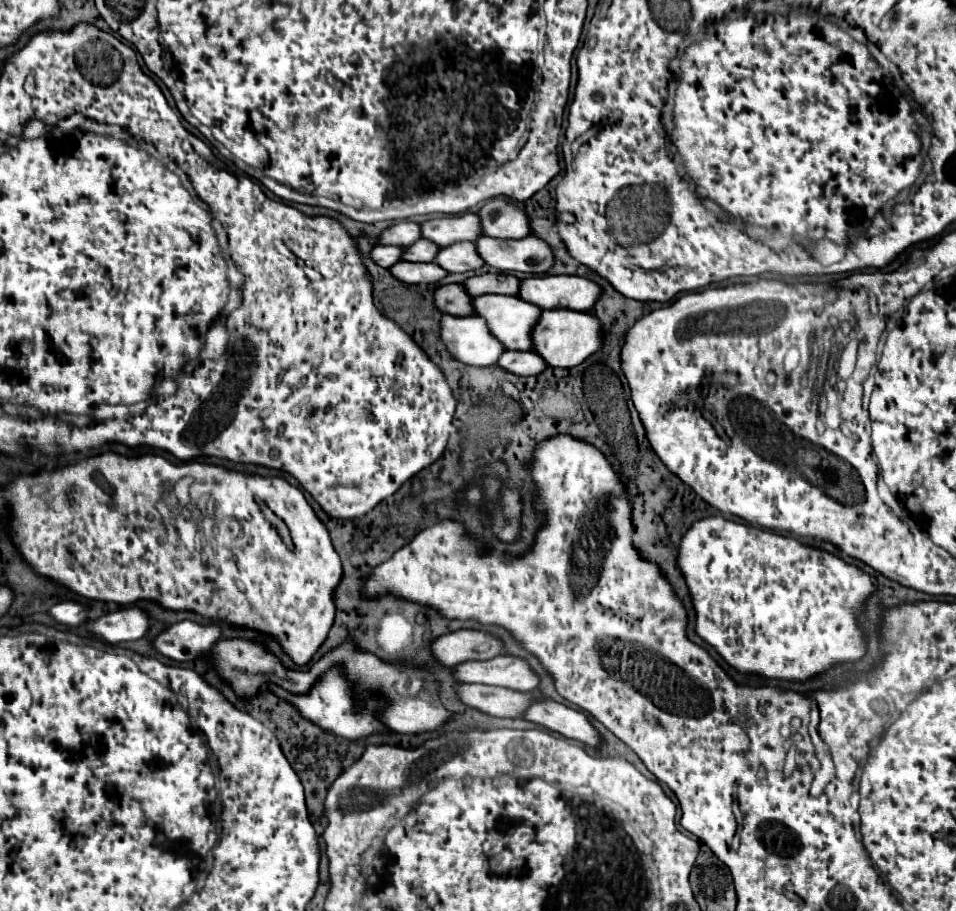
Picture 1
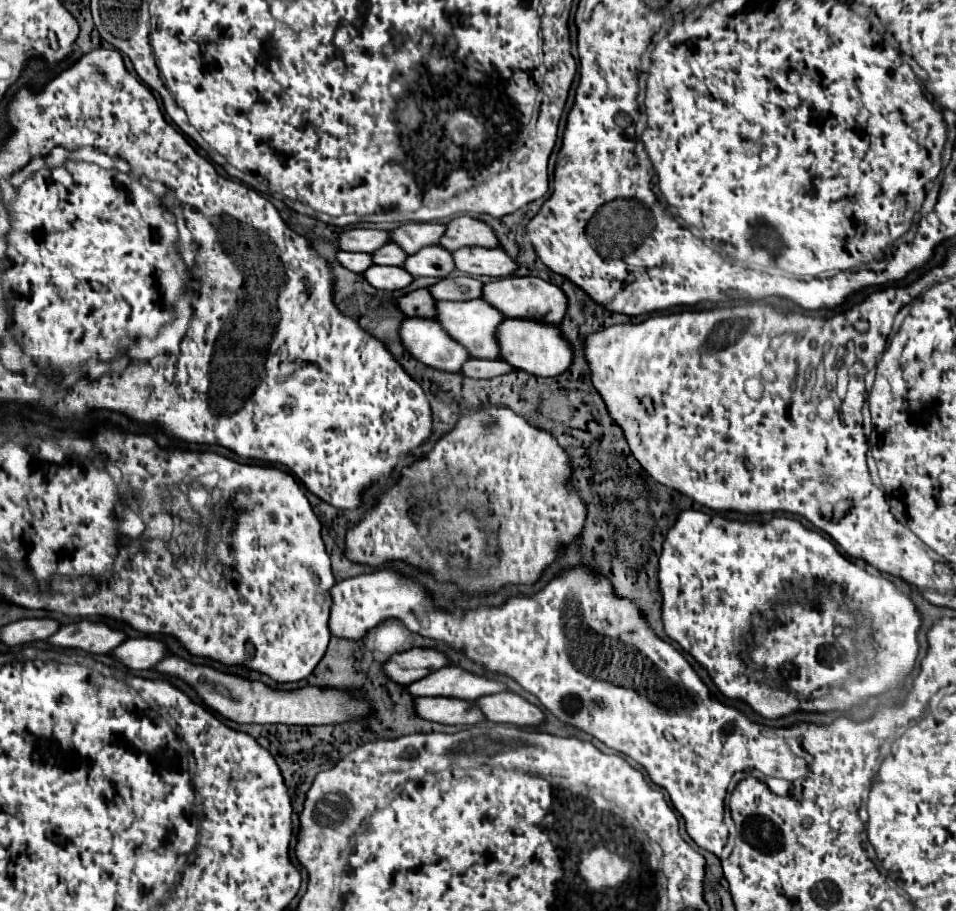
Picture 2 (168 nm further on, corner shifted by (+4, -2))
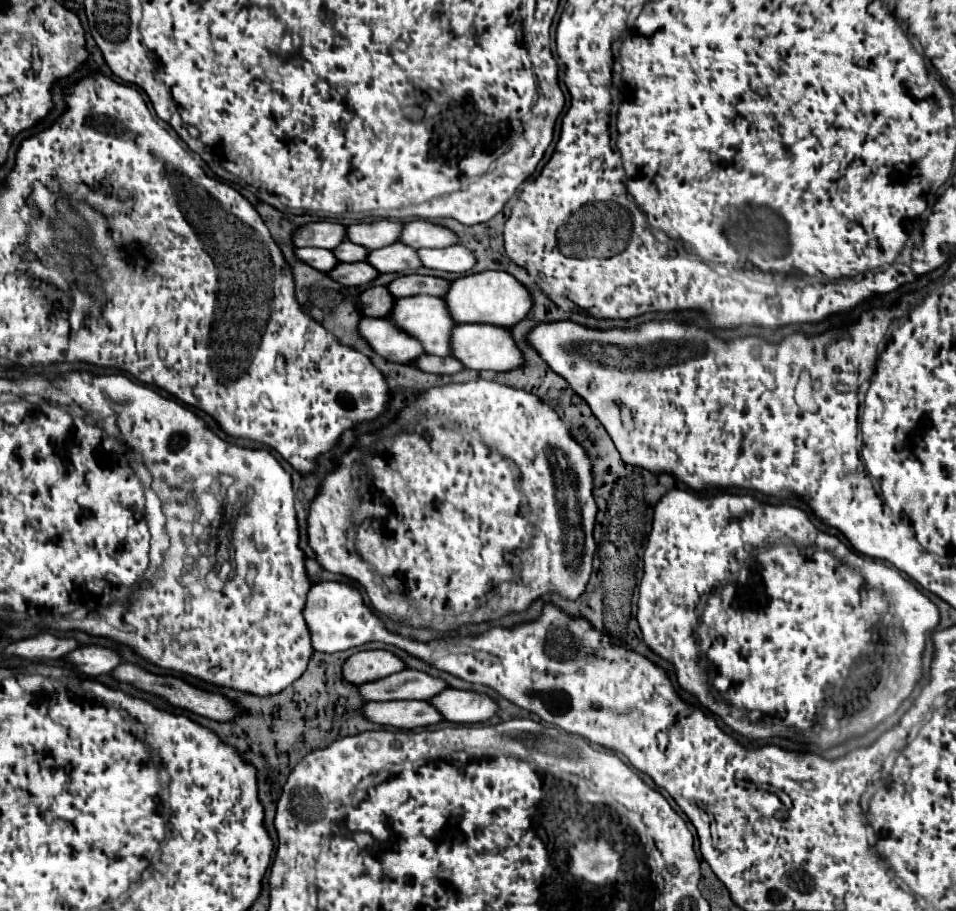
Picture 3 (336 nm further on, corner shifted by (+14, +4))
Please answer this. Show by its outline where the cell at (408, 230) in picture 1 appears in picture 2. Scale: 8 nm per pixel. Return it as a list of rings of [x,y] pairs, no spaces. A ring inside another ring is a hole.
[[[362,227],[342,231],[338,237],[338,247],[342,251],[354,251],[354,253],[374,253],[386,243],[388,243],[388,231],[362,229]]]

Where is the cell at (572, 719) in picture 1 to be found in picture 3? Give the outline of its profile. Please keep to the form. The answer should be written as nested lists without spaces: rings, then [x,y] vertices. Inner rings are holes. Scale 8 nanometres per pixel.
[[[446,689],[430,699],[430,703],[452,723],[482,723],[498,713],[498,703],[478,691]]]

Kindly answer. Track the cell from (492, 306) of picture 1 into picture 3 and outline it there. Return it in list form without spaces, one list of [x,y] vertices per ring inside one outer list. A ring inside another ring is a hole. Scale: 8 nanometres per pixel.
[[[414,295],[398,299],[390,319],[406,333],[420,339],[428,355],[446,357],[450,355],[450,331],[456,325],[448,313],[444,299]]]

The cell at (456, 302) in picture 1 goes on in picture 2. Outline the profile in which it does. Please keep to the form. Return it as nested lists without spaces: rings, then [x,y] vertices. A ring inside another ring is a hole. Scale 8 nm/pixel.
[[[426,289],[412,291],[396,301],[396,307],[404,313],[404,317],[422,317],[422,319],[432,319],[436,315],[434,309],[434,299]]]

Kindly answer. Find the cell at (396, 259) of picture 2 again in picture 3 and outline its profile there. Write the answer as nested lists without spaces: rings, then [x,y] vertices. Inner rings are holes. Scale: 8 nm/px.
[[[348,241],[340,243],[340,245],[334,249],[334,255],[338,255],[338,261],[342,261],[342,263],[360,261],[360,259],[354,259],[354,257],[364,257],[364,259],[366,259],[368,253],[370,253],[370,251],[368,251],[366,247],[356,245],[356,243],[348,243]]]

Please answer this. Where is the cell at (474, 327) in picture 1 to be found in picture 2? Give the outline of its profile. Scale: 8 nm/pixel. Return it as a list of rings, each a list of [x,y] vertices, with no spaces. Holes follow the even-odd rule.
[[[406,319],[400,323],[398,335],[410,357],[432,369],[458,373],[460,365],[470,359],[434,319]]]

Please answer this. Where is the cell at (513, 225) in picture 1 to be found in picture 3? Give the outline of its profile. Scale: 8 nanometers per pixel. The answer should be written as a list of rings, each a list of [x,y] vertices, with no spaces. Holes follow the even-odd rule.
[[[416,219],[404,225],[400,241],[410,247],[422,249],[422,247],[450,247],[458,243],[458,237],[448,227],[442,227],[424,219]]]

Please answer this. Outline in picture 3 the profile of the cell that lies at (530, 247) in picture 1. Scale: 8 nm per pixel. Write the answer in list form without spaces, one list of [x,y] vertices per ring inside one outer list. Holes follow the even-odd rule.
[[[450,245],[446,249],[420,249],[418,255],[424,267],[448,273],[468,273],[478,263],[474,253],[462,245]]]

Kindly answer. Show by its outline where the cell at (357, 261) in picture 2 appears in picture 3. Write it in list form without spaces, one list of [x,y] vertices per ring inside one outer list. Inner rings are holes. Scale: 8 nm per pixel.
[[[304,247],[304,249],[298,249],[296,251],[298,259],[306,261],[308,265],[312,265],[314,269],[320,269],[320,271],[332,271],[338,263],[336,255],[332,255],[332,251],[326,251],[326,249],[314,249],[314,247]]]

